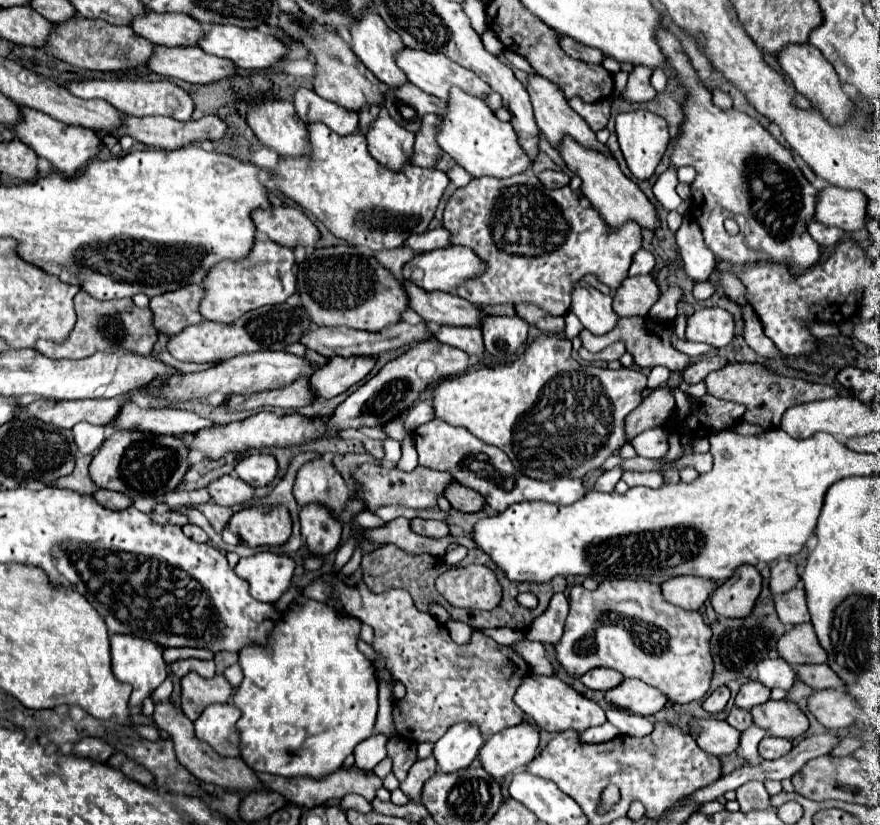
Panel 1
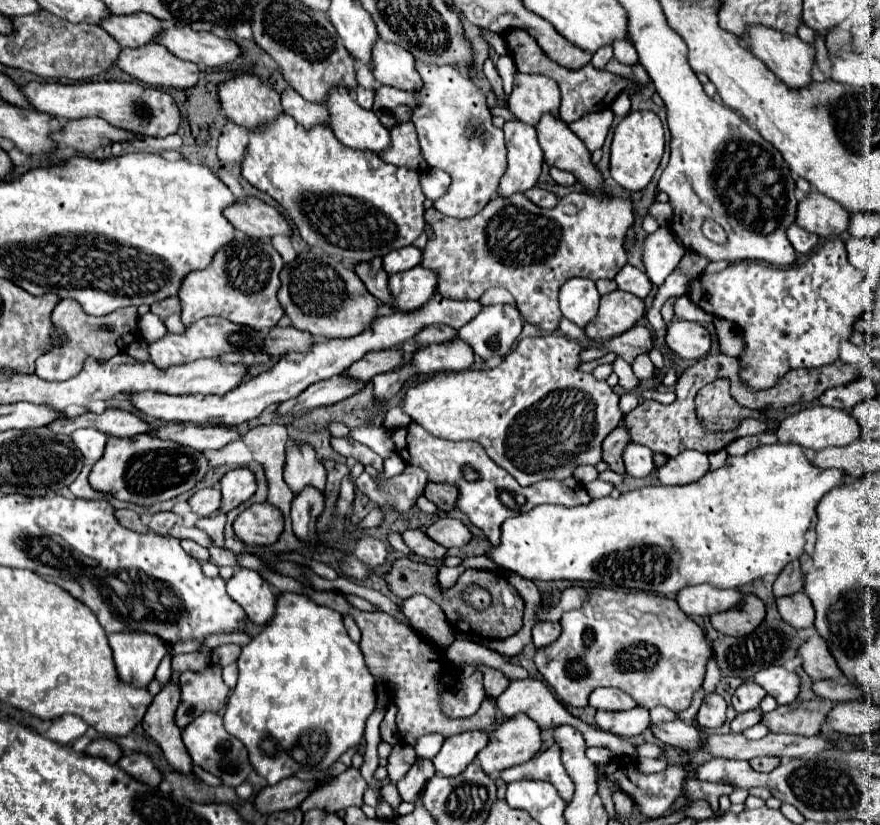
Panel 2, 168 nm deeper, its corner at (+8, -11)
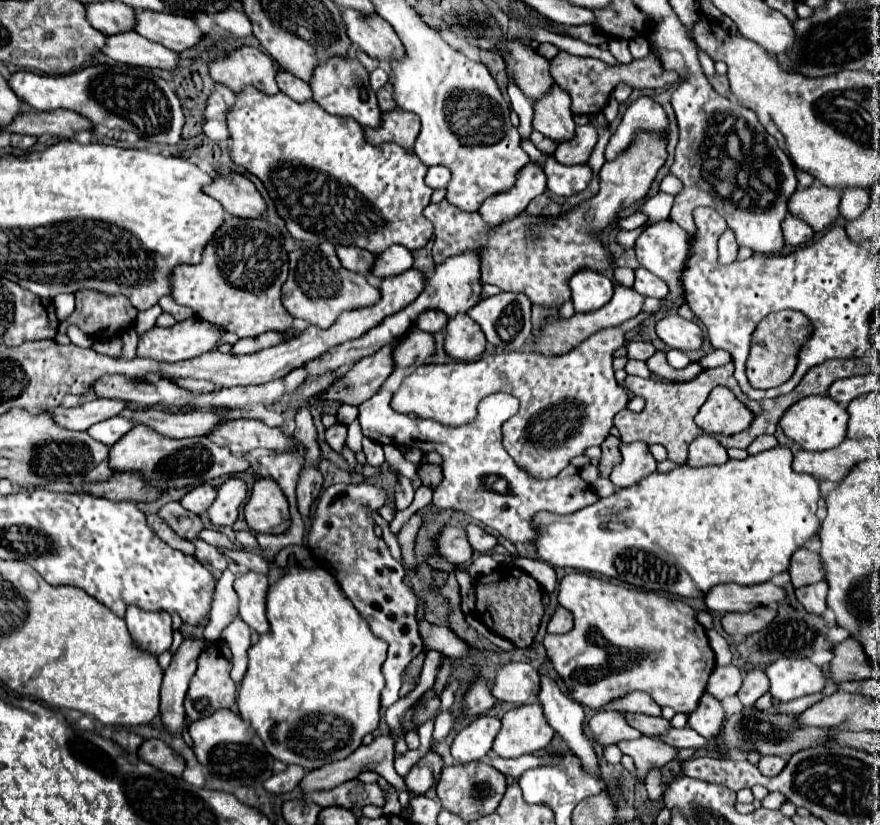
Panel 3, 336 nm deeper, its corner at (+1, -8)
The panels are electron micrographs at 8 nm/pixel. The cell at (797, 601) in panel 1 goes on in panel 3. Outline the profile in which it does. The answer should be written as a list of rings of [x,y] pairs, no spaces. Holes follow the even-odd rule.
[[[816,582],[816,584],[810,584],[810,586],[802,586],[796,590],[796,598],[798,602],[802,602],[802,606],[806,610],[810,610],[812,614],[824,614],[824,610],[828,608],[826,606],[826,592],[828,592],[828,586],[826,582]]]

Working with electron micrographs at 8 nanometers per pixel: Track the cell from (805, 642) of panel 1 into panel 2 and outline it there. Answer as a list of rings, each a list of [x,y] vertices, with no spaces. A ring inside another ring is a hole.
[[[819,635],[809,637],[799,647],[797,655],[801,657],[801,667],[805,669],[805,673],[813,681],[819,681],[819,679],[839,679],[841,677],[841,671],[839,671],[835,659],[831,657],[831,653],[827,649],[827,643]]]

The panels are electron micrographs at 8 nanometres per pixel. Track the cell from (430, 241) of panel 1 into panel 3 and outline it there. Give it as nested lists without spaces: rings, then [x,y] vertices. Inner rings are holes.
[[[390,246],[390,250],[384,250],[382,254],[376,256],[376,262],[370,270],[372,276],[376,278],[386,278],[386,276],[396,276],[412,268],[412,254],[402,248],[402,246]]]

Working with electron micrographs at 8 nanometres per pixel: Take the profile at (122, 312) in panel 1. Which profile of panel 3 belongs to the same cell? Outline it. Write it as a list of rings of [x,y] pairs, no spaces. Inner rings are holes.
[[[80,290],[76,294],[74,314],[58,328],[66,332],[68,324],[76,324],[84,334],[98,338],[98,332],[112,334],[136,320],[136,310],[122,294],[98,294],[98,290]]]

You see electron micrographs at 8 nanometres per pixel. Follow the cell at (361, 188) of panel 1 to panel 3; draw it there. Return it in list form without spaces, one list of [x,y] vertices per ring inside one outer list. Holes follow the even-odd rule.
[[[252,86],[242,88],[234,96],[234,106],[226,112],[232,138],[230,158],[234,164],[260,178],[278,216],[286,222],[288,232],[296,240],[316,244],[332,242],[334,246],[352,244],[372,254],[380,254],[394,244],[414,252],[422,250],[430,242],[434,226],[422,214],[432,196],[432,190],[424,182],[428,166],[414,152],[402,150],[402,146],[394,142],[386,146],[370,146],[358,122],[326,114],[326,110],[322,110],[314,100],[296,102],[282,92],[268,96]]]

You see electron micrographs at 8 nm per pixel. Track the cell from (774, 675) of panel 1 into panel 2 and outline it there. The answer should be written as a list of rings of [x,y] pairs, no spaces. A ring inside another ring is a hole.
[[[765,667],[755,673],[755,681],[777,699],[779,705],[789,705],[799,695],[799,677],[783,667]]]

